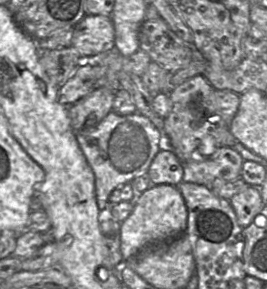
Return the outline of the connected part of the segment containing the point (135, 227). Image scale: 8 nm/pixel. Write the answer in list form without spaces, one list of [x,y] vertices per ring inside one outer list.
[[[169,184],[151,185],[140,195],[136,195],[134,209],[127,219],[121,222],[120,238],[123,260],[128,260],[142,249],[166,242],[185,233],[187,208],[177,186]]]

